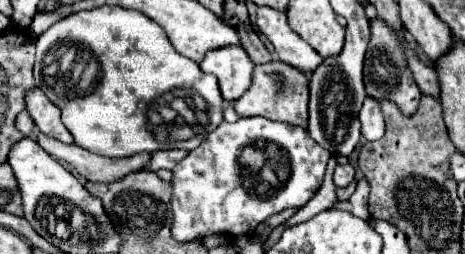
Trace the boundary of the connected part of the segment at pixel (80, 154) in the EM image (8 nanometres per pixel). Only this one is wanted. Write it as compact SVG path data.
M44 134L38 136L38 144L50 156L72 164L76 172L90 182L104 182L104 184L118 182L122 180L122 176L128 176L130 172L146 170L146 164L150 164L150 154L136 154L130 158L106 158L78 144L64 144Z

